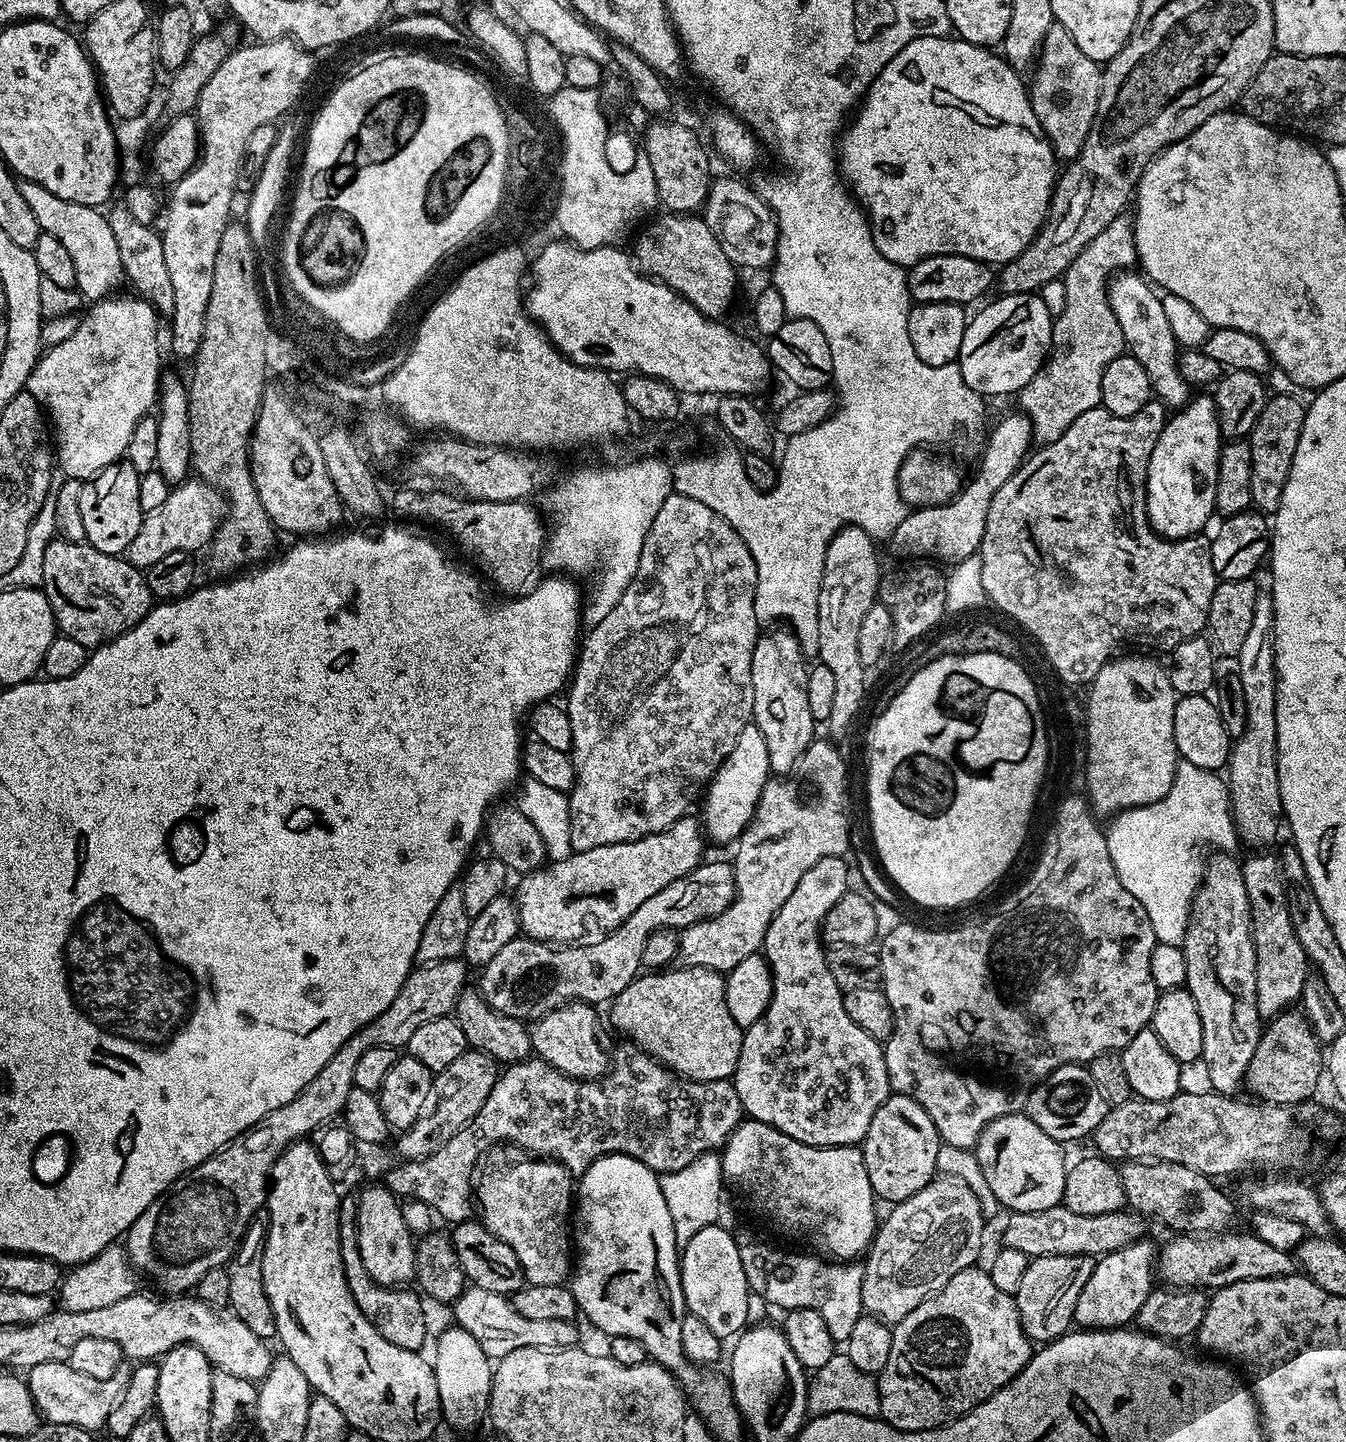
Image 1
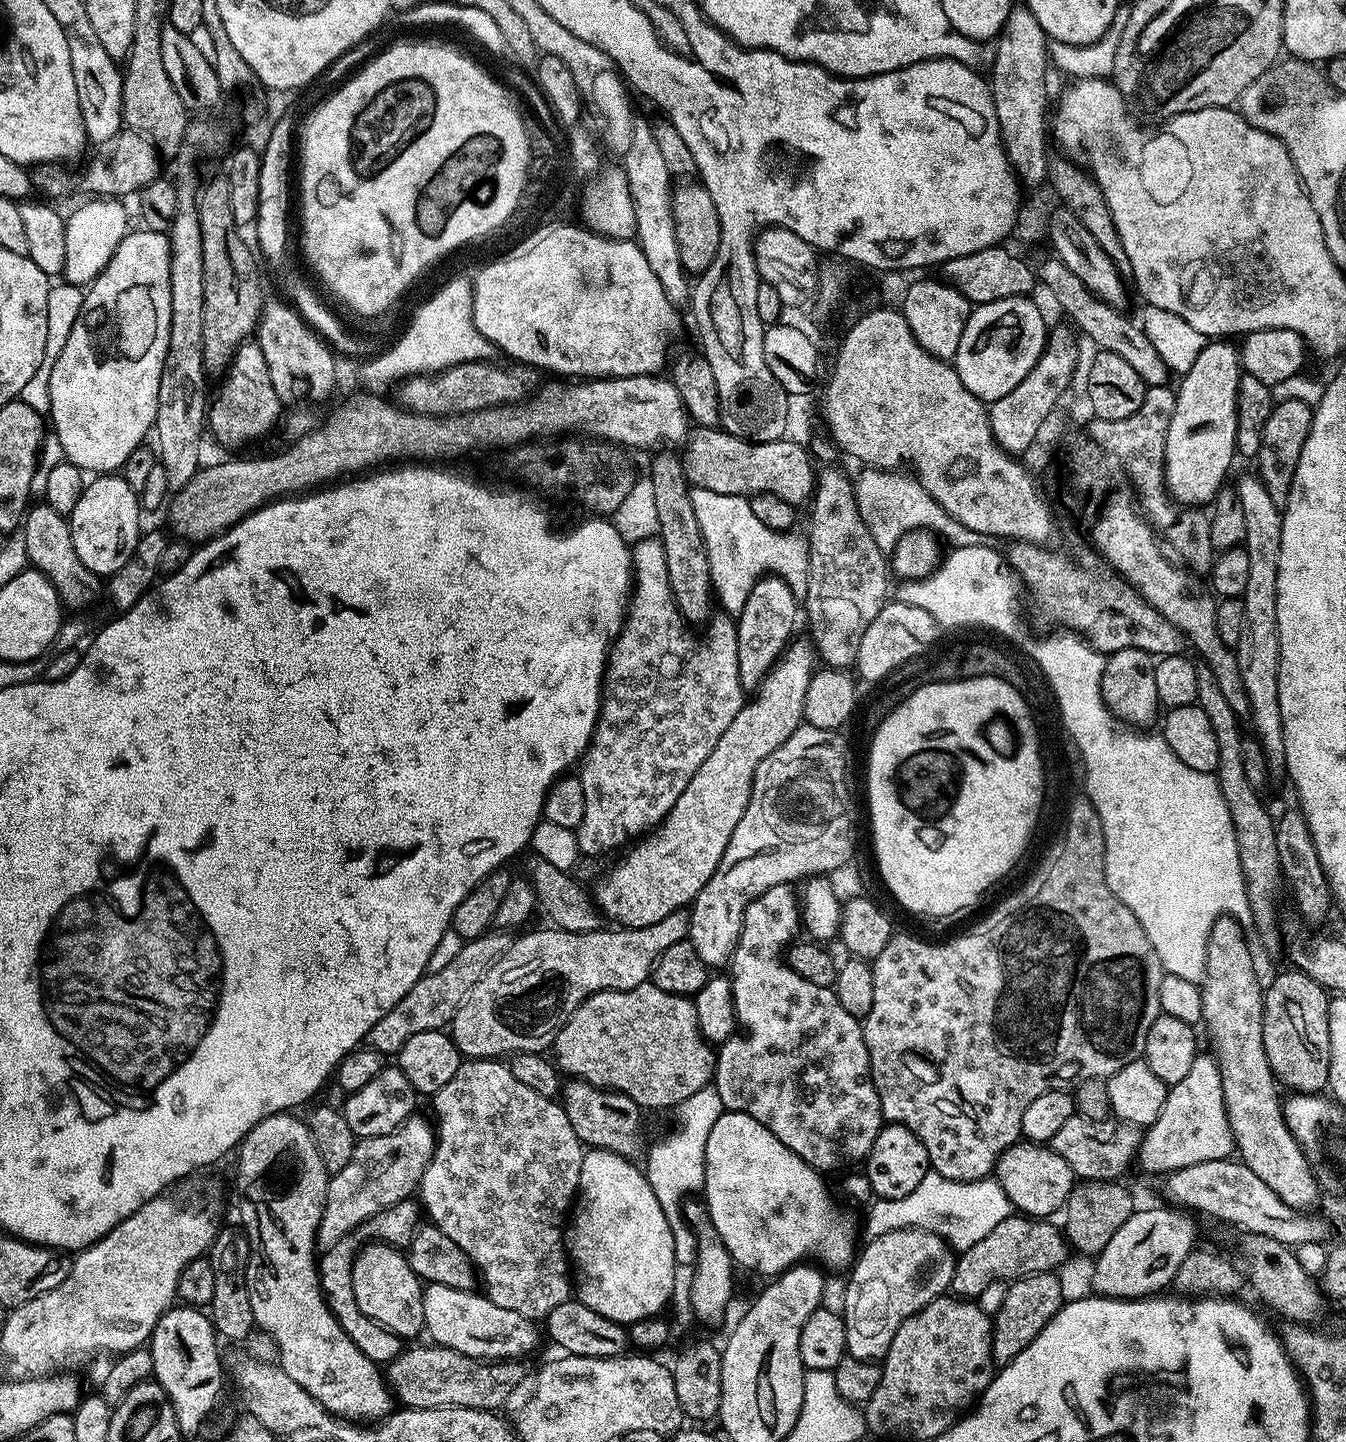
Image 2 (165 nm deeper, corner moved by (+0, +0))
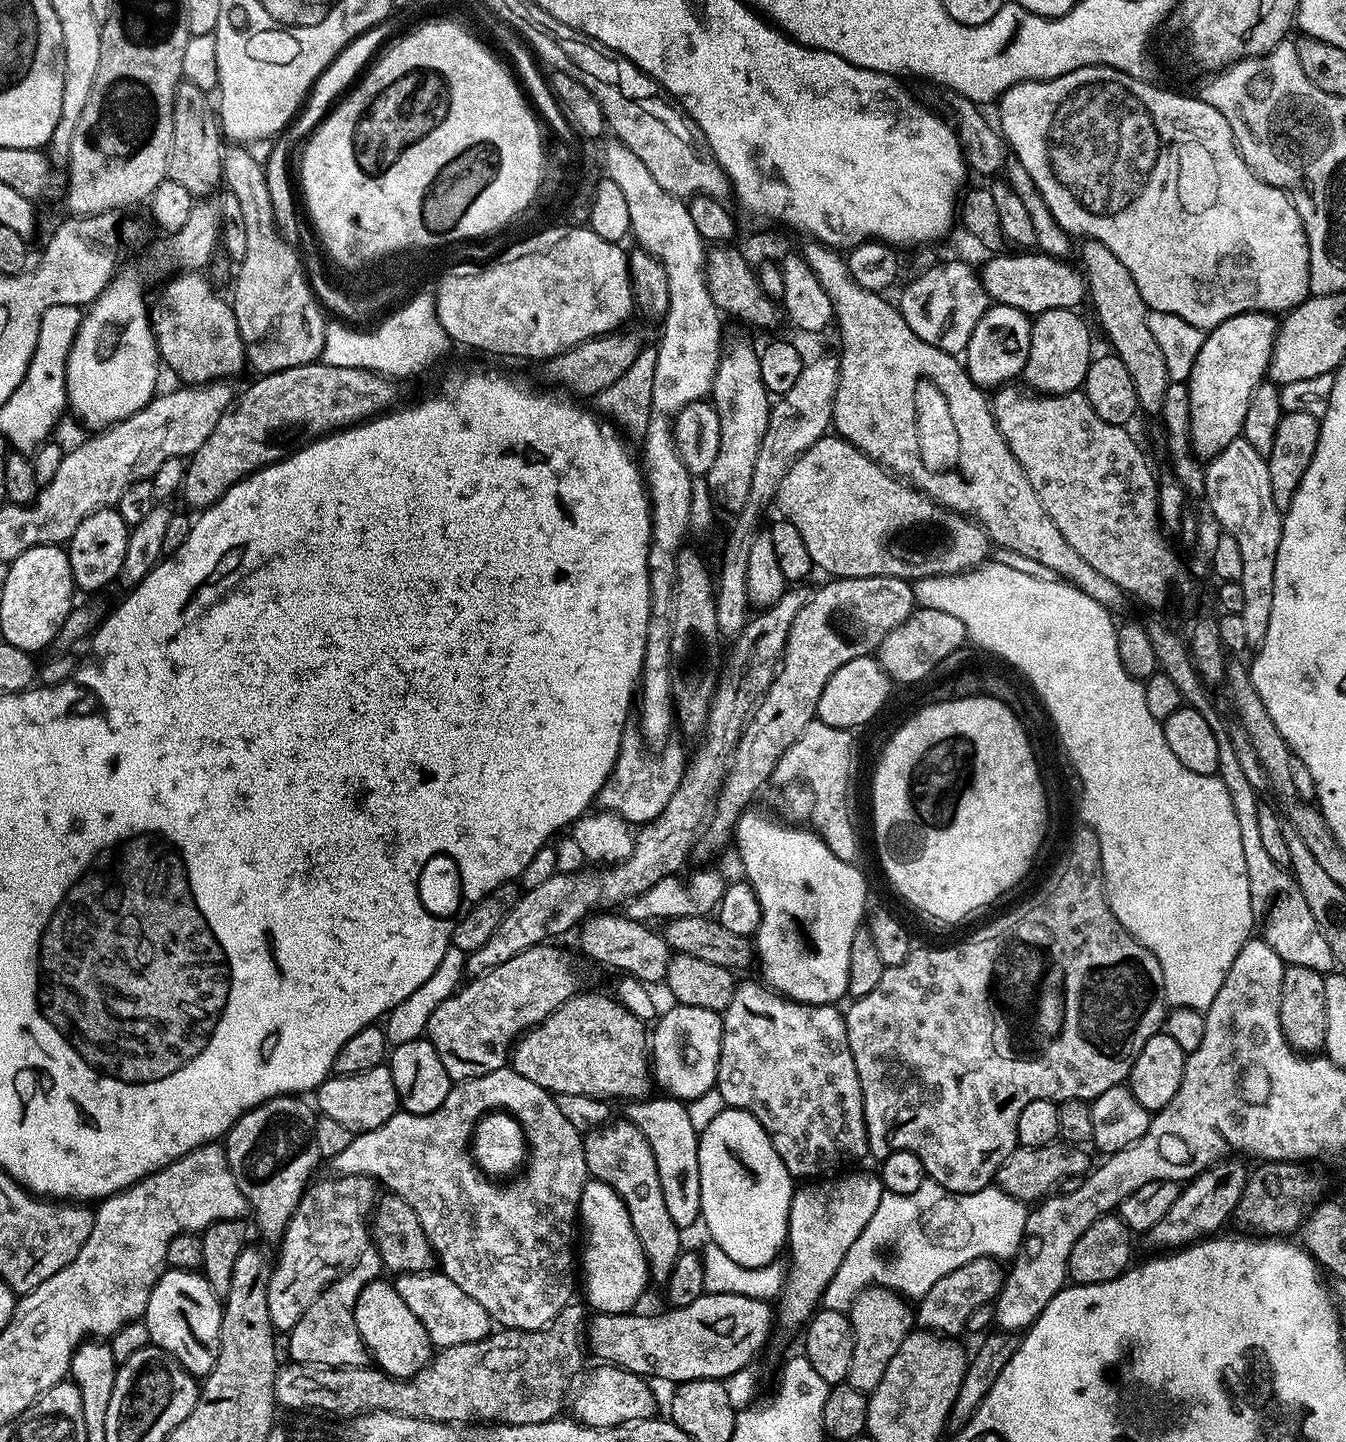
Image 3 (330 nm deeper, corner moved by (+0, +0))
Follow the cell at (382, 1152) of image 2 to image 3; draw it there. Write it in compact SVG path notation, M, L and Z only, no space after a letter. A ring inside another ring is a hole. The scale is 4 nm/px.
M337 1176L332 1180L320 1180L309 1183L304 1189L304 1197L298 1202L290 1222L286 1226L279 1241L280 1257L274 1260L272 1276L268 1279L266 1290L266 1306L269 1310L270 1322L277 1333L287 1334L292 1327L306 1314L310 1302L318 1298L324 1288L329 1288L343 1272L348 1272L354 1262L358 1262L358 1254L370 1244L370 1213L378 1199L377 1181L368 1176Z

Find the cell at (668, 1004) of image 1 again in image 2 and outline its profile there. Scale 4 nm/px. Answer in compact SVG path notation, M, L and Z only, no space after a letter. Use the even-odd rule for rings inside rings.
M651 982L625 992L594 992L584 1000L569 1020L560 1026L554 1041L554 1063L561 1073L585 1080L595 1088L625 1092L641 1109L675 1109L686 1096L709 1087L716 1074L717 1053L704 1039L695 999L672 994Z

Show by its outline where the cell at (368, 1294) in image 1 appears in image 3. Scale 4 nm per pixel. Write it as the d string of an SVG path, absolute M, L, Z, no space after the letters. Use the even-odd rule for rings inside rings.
M374 1246L364 1248L362 1254L358 1254L358 1262L354 1262L354 1266L343 1272L329 1288L320 1291L314 1302L310 1302L306 1314L298 1318L286 1336L287 1359L291 1363L321 1364L324 1368L362 1368L369 1363L368 1347L362 1342L354 1322L354 1306L361 1290L381 1275L382 1269L376 1265L379 1256Z

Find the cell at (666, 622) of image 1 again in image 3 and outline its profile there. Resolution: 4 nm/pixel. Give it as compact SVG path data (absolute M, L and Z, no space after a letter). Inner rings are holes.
M628 730L624 733L618 758L614 762L614 770L602 786L598 804L603 811L613 812L615 816L627 820L629 825L643 826L648 821L658 818L666 802L674 798L674 790L678 790L684 777L686 752L684 756L683 750L678 745L669 743L659 749L660 757L655 760L654 757L648 756L647 750L644 749L645 741L641 733L632 731Z

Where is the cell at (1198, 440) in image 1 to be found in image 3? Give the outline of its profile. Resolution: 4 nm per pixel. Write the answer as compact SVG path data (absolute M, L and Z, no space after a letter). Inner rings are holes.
M1243 312L1234 318L1226 318L1205 335L1202 350L1194 358L1194 370L1186 381L1190 398L1190 434L1192 455L1201 461L1212 460L1230 442L1241 439L1246 418L1246 406L1250 406L1250 394L1267 377L1268 363L1272 357L1272 342L1276 339L1278 320L1271 312Z

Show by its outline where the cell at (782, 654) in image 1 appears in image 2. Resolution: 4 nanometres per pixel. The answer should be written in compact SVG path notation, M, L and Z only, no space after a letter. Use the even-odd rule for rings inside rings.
M778 575L761 576L754 590L750 590L750 598L746 598L746 606L738 609L736 620L738 668L740 680L745 686L759 685L766 673L776 665L776 661L780 659L781 654L793 639L792 631L796 628L796 615L801 615L801 612L798 597Z

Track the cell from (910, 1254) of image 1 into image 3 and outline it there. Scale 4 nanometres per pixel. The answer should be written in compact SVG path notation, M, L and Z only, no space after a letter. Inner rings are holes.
M868 1286L853 1298L846 1315L852 1323L854 1334L854 1358L850 1358L846 1382L854 1386L854 1390L870 1394L878 1386L878 1382L882 1382L882 1374L886 1374L890 1358L898 1354L898 1346L902 1346L908 1333L913 1331L914 1308L905 1297L891 1288Z

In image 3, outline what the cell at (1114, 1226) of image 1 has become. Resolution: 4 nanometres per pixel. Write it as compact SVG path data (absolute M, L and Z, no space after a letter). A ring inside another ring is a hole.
M983 1256L974 1262L966 1262L966 1266L958 1266L958 1270L950 1270L946 1278L938 1278L926 1294L919 1297L914 1308L914 1320L921 1329L943 1334L949 1338L959 1337L968 1326L970 1314L978 1310L978 1306L992 1304L1004 1284L1005 1269L997 1261Z

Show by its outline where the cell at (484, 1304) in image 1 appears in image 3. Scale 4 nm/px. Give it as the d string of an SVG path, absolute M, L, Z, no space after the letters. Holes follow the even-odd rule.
M439 1270L400 1274L395 1277L394 1283L402 1302L406 1302L414 1318L422 1322L433 1345L449 1348L478 1342L493 1331L494 1321L488 1312L482 1310L482 1306L478 1306L478 1302L474 1302L474 1298L470 1298L470 1294L462 1290L462 1286L455 1284Z

